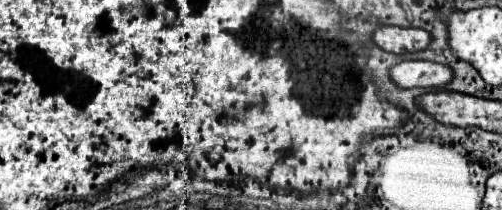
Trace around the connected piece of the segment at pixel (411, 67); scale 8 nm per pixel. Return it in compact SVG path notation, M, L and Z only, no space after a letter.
M403 61L391 69L391 79L399 87L443 87L453 79L453 71L433 61Z

